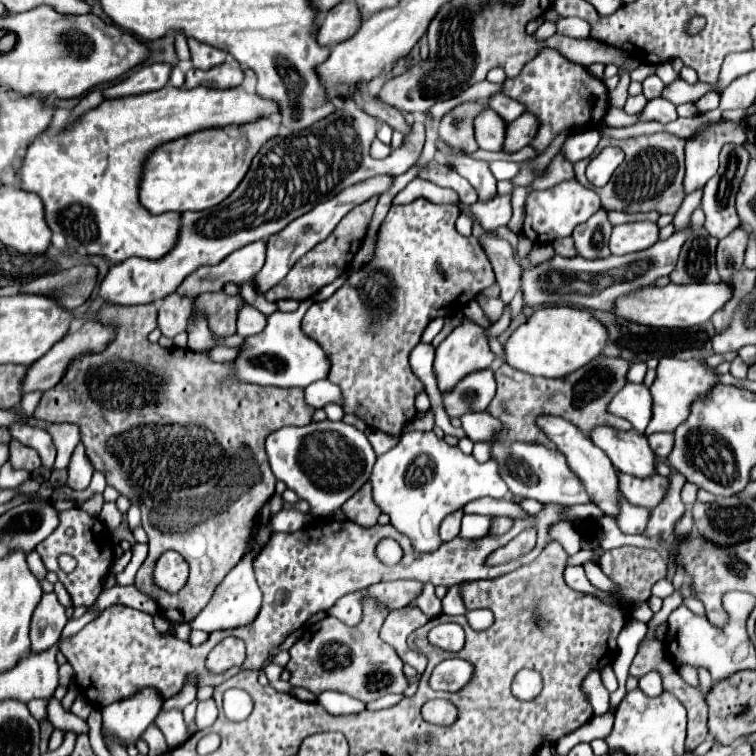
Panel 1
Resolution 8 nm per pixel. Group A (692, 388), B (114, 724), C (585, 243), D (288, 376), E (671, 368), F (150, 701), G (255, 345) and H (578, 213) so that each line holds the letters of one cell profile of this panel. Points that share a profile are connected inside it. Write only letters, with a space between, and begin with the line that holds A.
A E
B F
C
D G
H

